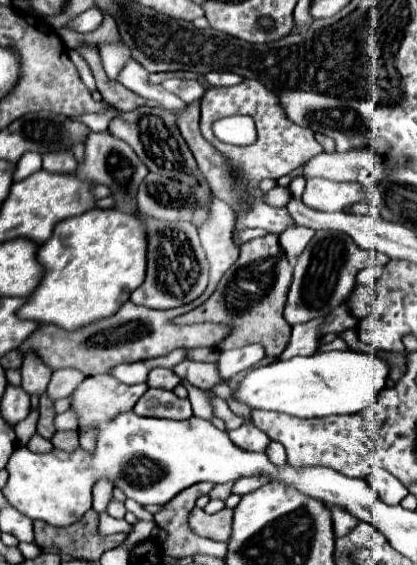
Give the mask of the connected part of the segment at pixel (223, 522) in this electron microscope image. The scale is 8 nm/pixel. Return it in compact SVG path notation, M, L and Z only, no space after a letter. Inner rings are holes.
M193 508L189 516L189 528L203 538L227 542L231 530L231 514L233 510L223 508L217 514L205 514L201 508Z

